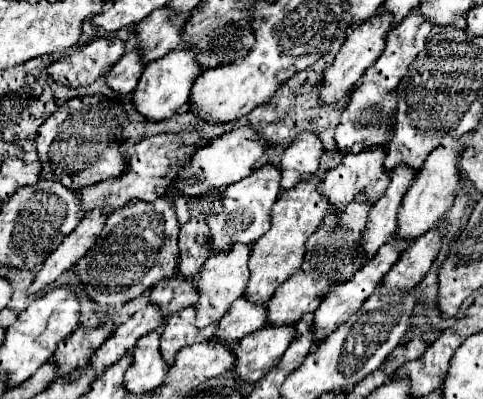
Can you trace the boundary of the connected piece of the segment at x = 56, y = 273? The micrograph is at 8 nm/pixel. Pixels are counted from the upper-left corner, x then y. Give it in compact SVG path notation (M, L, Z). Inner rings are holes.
M101 210L89 212L89 216L85 216L79 222L79 226L69 236L65 236L65 240L57 246L57 250L53 254L49 254L43 268L37 272L35 282L29 288L29 294L35 294L43 286L55 282L79 258L83 258L89 252L89 248L97 242L101 228L105 226L105 220L107 220L105 212L101 212Z

